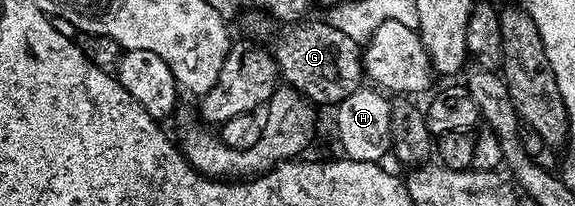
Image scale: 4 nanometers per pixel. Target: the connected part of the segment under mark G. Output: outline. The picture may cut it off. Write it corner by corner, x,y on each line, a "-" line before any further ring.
285,21
280,24
281,27
273,35
273,44
271,50
273,59
277,62
277,70
280,78
288,86
296,91
301,91
308,99
312,99
314,104
330,103
336,105
343,102
351,93
355,93
363,85
363,51
347,33
335,29
327,21
321,23
305,23
309,21

